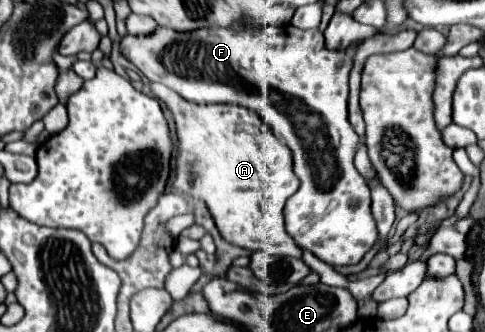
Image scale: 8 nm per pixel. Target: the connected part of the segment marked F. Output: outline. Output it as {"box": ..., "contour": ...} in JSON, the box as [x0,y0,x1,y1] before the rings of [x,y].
{"box":[120,24,378,266],"contour":[[[292,24],[286,26],[260,26],[256,32],[256,26],[246,26],[244,30],[234,30],[234,28],[198,28],[192,32],[174,32],[172,28],[166,26],[158,26],[152,34],[146,36],[134,36],[134,34],[126,34],[120,38],[120,52],[126,60],[130,60],[150,82],[162,82],[168,88],[172,88],[174,92],[178,92],[184,100],[188,102],[196,102],[196,104],[240,104],[246,106],[254,112],[258,112],[264,122],[286,142],[286,146],[290,148],[292,156],[294,156],[294,172],[300,178],[300,188],[296,194],[292,194],[284,206],[284,220],[286,220],[286,232],[296,240],[296,244],[300,248],[310,250],[314,256],[318,256],[320,260],[324,260],[330,266],[348,266],[348,264],[356,264],[362,260],[362,256],[374,246],[374,242],[378,240],[378,230],[370,212],[370,188],[364,182],[364,178],[358,174],[358,170],[354,168],[354,154],[356,154],[356,146],[358,146],[358,134],[354,132],[352,124],[348,122],[348,74],[352,68],[352,56],[354,56],[356,44],[350,46],[346,52],[332,52],[326,48],[324,44],[324,36],[318,28],[314,30],[300,30]]]}

